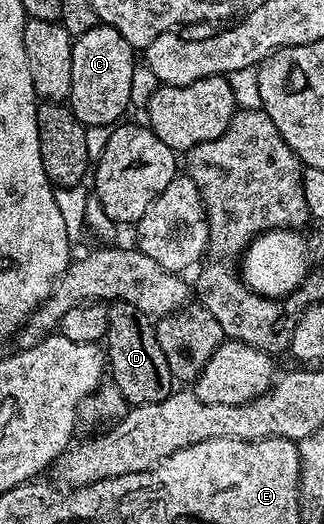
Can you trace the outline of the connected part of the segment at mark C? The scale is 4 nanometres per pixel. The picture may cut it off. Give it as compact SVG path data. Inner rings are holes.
M105 24L88 28L88 32L79 34L74 38L74 47L72 48L72 88L70 89L68 105L70 111L76 116L76 120L80 120L83 126L113 127L121 119L118 117L126 109L131 109L132 72L136 65L134 54L136 54L135 47L130 46L128 40L124 40L124 36L120 36L120 32L116 32L116 28Z

